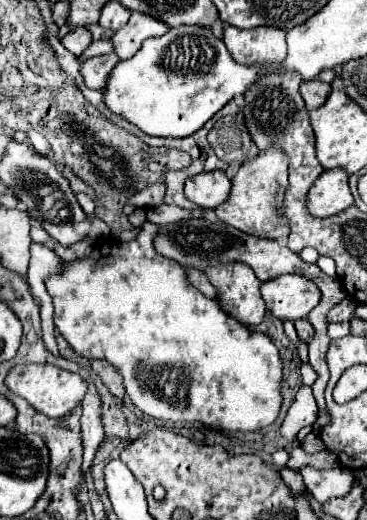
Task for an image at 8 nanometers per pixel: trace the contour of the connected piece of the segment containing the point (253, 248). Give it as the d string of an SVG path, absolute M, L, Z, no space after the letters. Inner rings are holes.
M195 218L195 220L183 220L183 222L177 222L177 224L167 224L167 226L161 226L161 232L159 236L155 238L155 250L167 258L173 258L177 260L183 268L189 268L189 266L195 266L199 270L205 270L207 266L215 266L215 264L223 264L223 262L231 262L231 260L237 260L237 262L245 262L253 268L253 272L257 274L257 278L261 282L265 280L273 280L281 274L301 274L301 276L307 276L311 278L319 290L323 292L323 298L319 302L317 308L313 308L307 316L307 320L315 326L317 334L315 338L309 342L309 364L313 366L313 370L317 372L317 380L313 384L313 396L317 400L317 406L319 410L325 410L325 398L323 398L323 392L325 392L325 386L329 382L329 370L327 370L327 362L325 362L325 354L327 354L327 348L329 348L329 338L325 334L327 330L327 310L331 310L331 306L335 306L335 302L341 302L343 296L345 296L345 290L341 288L341 284L337 280L333 280L331 276L327 276L325 272L321 272L321 268L317 264L307 264L301 260L299 254L291 252L283 242L279 240L267 240L267 238L255 238L255 236L249 236L245 232L239 232L237 228L231 228L227 226L225 222L213 222L213 220L207 220L207 218Z

